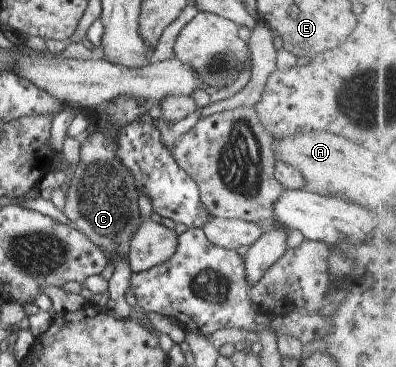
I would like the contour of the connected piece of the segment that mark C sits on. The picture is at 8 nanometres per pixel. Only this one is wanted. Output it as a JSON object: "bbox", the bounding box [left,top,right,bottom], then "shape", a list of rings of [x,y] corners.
{"bbox":[62,96,150,266],"shape":[[[116,96],[103,104],[106,104],[106,116],[110,118],[112,124],[106,130],[94,130],[92,134],[87,132],[81,137],[78,164],[72,172],[72,178],[68,180],[62,211],[76,226],[76,230],[101,249],[106,255],[107,262],[114,266],[112,256],[120,254],[122,258],[127,258],[130,238],[142,224],[136,202],[138,199],[136,184],[128,168],[116,156],[114,132],[120,126],[126,126],[132,120],[140,118],[142,114],[148,115],[150,105],[140,104],[138,100],[126,96]]]}

